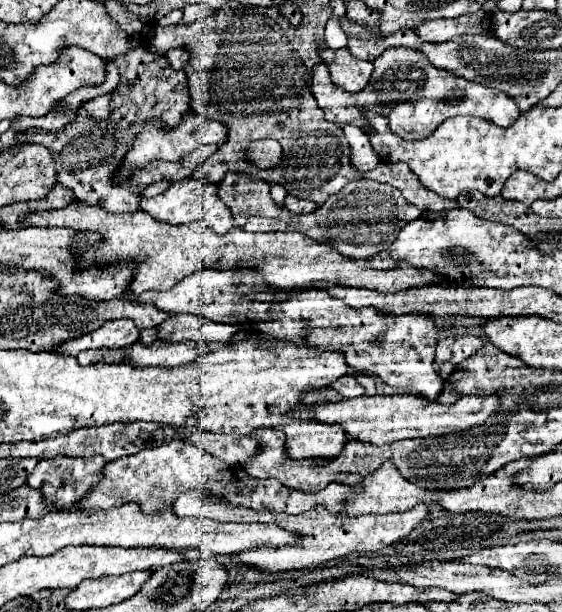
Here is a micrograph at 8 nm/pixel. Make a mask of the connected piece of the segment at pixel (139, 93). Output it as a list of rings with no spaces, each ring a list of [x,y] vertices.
[[[140,44],[134,46],[134,50],[130,48],[128,52],[120,54],[114,62],[120,70],[122,80],[116,86],[114,98],[110,102],[112,108],[110,126],[102,126],[102,122],[94,122],[92,118],[86,118],[86,114],[80,114],[72,124],[68,124],[60,132],[36,132],[36,134],[18,132],[16,142],[46,146],[54,158],[56,180],[62,186],[70,188],[82,202],[88,202],[92,206],[98,204],[110,214],[122,214],[122,212],[136,212],[140,196],[134,194],[130,188],[114,186],[112,170],[116,170],[122,164],[140,126],[144,126],[148,118],[158,116],[164,122],[168,122],[168,126],[176,126],[180,122],[180,116],[188,110],[190,90],[184,70],[170,68],[164,56],[152,54]]]

